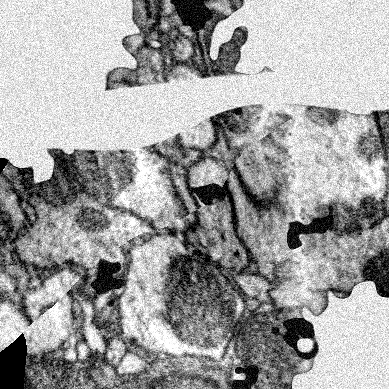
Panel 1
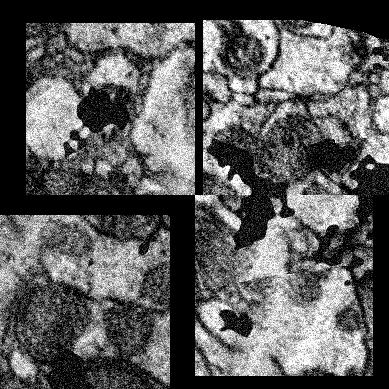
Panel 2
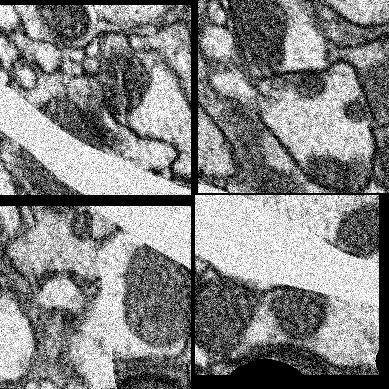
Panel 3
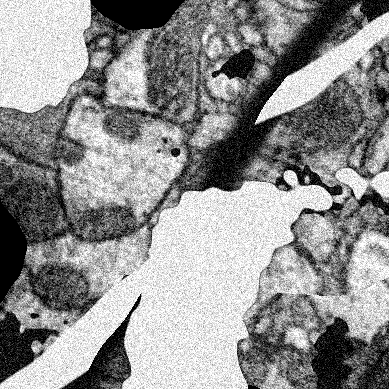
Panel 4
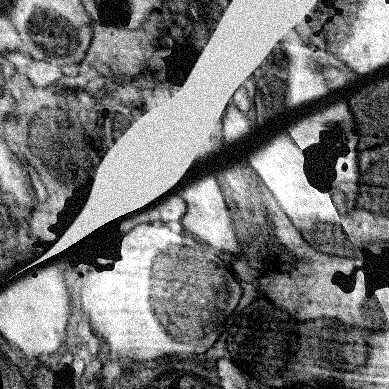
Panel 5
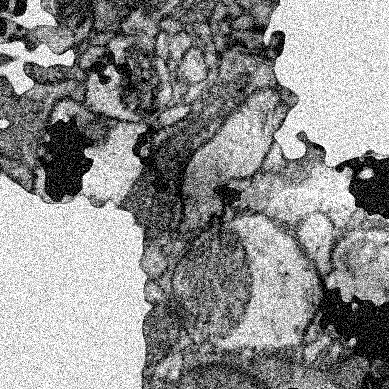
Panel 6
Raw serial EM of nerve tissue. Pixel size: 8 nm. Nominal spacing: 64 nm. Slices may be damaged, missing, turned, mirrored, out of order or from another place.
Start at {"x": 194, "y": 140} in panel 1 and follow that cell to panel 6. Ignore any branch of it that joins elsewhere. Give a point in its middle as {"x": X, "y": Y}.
{"x": 191, "y": 70}

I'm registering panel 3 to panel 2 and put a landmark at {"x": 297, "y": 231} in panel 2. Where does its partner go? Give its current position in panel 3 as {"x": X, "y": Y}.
{"x": 337, "y": 22}

